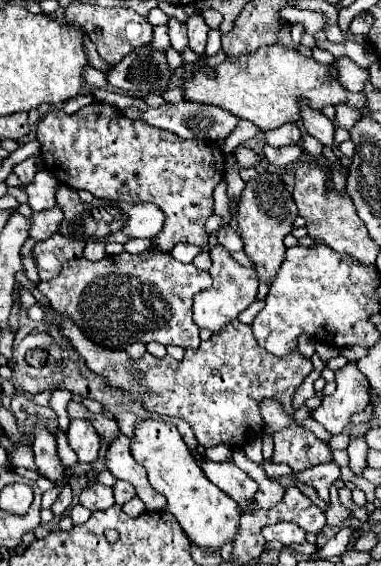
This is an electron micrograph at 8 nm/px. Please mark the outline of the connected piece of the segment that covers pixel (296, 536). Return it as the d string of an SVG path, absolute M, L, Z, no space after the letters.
M278 522L278 524L272 524L272 526L264 528L262 534L264 534L264 538L268 542L278 540L286 548L290 544L304 544L306 542L306 532L302 528L298 528L298 524L294 524L294 522Z

